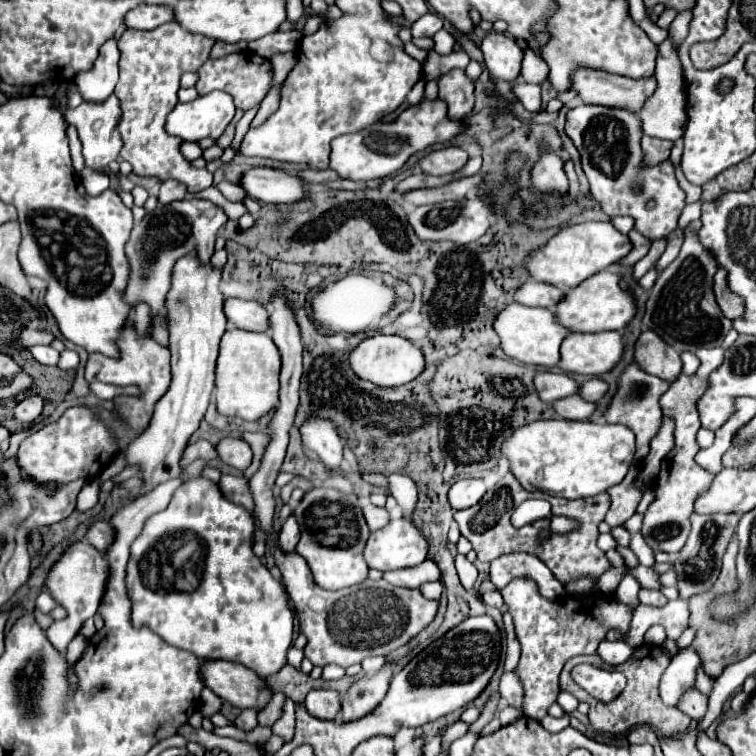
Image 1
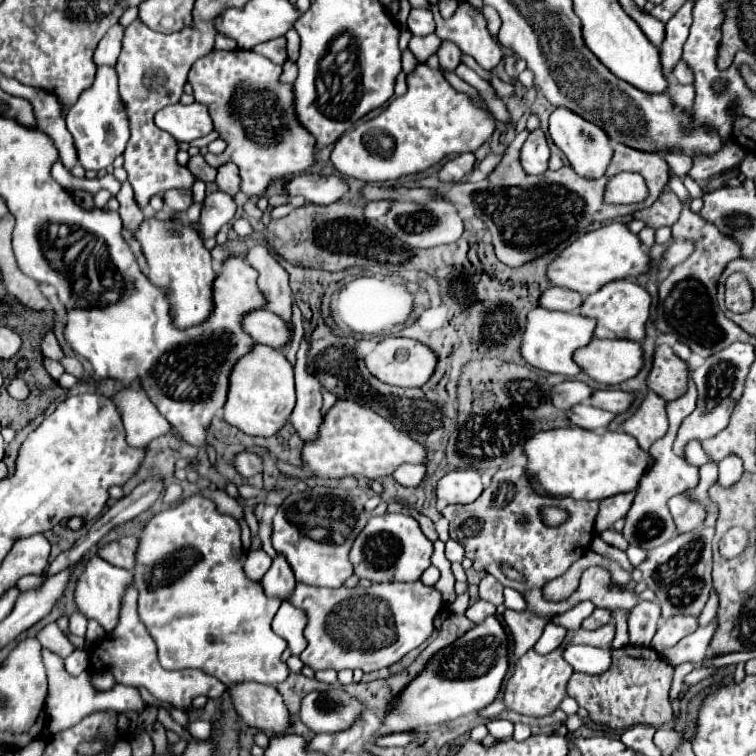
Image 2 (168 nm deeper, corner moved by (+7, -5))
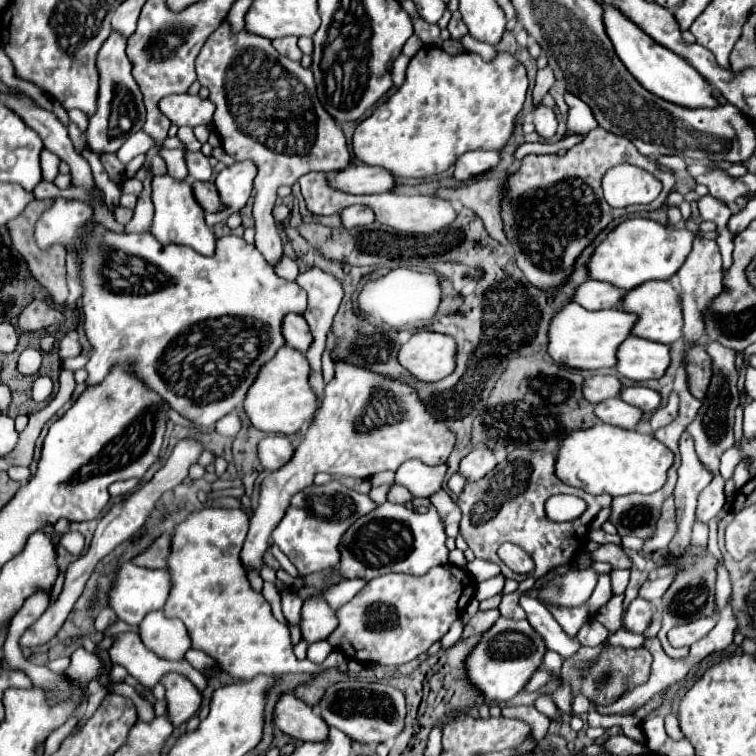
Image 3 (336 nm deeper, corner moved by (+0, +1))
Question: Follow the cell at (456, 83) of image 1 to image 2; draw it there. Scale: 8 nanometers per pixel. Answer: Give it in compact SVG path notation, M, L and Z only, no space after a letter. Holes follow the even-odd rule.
M443 41L443 43L439 45L437 55L439 55L441 67L443 67L443 69L449 69L449 71L455 71L455 67L457 67L459 61L461 61L461 51L459 51L459 47L455 47L455 43L451 43L451 41Z

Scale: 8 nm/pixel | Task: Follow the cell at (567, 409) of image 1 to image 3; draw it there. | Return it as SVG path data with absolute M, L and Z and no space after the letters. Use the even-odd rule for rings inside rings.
M606 399L594 405L594 415L604 423L610 423L622 429L634 429L642 417L642 411L624 403L622 399Z

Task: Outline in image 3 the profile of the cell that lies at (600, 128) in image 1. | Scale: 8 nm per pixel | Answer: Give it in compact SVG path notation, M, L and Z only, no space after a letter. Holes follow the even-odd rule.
M564 93L564 101L568 105L568 115L566 115L568 135L588 135L592 129L598 127L590 107L584 101L580 101L570 93Z

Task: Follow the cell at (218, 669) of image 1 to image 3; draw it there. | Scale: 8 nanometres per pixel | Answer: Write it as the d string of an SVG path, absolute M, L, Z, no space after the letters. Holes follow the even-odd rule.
M292 693L280 695L274 707L274 725L296 741L322 741L328 733L328 725L316 709L296 699Z

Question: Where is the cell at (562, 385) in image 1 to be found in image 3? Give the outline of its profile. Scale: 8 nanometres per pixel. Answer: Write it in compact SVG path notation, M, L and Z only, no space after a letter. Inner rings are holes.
M592 375L582 383L582 395L588 403L600 403L610 397L618 397L622 385L614 375Z

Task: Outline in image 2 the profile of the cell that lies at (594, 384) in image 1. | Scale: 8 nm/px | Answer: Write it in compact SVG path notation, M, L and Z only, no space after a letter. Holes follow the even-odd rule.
M599 389L593 393L591 405L613 411L613 413L623 413L631 407L635 395L629 391L621 391L621 389Z

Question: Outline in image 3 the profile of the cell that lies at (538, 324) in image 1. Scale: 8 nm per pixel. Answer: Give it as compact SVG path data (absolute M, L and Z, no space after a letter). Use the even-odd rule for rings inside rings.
M574 301L564 305L564 309L550 319L548 329L548 355L558 365L572 369L610 369L616 361L618 345L630 335L630 325L634 325L634 315L620 309L588 311Z

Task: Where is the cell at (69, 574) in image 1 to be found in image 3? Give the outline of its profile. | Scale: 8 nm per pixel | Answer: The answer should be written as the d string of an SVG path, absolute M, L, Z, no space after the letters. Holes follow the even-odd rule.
M122 563L108 591L108 605L116 613L118 621L124 621L128 625L138 625L148 611L162 609L162 605L166 603L168 591L170 591L170 577L166 569L146 569L132 563Z

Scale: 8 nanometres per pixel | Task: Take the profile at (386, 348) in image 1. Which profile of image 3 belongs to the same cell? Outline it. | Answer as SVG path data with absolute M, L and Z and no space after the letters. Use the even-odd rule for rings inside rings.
M416 331L398 351L398 363L418 381L440 381L454 371L456 343L452 337Z

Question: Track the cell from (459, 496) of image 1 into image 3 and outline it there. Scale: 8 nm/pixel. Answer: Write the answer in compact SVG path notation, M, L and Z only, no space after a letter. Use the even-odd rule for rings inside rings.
M472 449L462 461L458 473L466 481L478 481L496 467L496 459L490 449Z

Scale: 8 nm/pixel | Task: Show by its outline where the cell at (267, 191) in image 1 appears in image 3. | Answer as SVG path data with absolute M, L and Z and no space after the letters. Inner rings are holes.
M350 165L342 171L334 171L328 177L328 185L336 191L360 195L360 193L384 193L392 189L394 177L378 167L368 165Z

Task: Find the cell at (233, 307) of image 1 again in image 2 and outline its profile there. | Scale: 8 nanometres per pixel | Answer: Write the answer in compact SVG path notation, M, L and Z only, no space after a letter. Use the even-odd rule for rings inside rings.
M259 309L251 311L243 317L243 329L255 339L255 343L269 345L275 349L283 349L291 343L291 329L289 325L275 313Z

